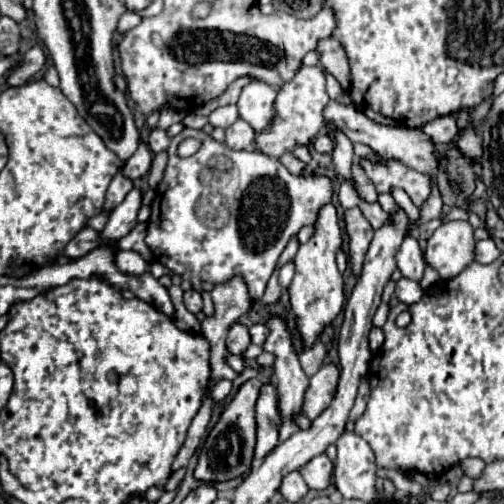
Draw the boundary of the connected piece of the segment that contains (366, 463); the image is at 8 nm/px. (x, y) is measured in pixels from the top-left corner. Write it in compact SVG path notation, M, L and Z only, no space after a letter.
M343 432L337 442L337 452L341 462L335 468L335 486L343 498L375 502L379 492L375 488L377 464L371 446L355 432Z

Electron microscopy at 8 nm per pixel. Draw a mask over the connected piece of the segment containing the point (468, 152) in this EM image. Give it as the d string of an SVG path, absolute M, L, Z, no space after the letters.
M467 130L463 134L459 134L459 148L465 156L477 160L481 158L481 136L473 130Z

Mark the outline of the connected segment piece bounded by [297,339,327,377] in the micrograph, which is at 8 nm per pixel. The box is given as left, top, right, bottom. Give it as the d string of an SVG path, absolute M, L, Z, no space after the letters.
M320 339L311 347L311 349L300 352L297 351L299 361L308 377L313 376L321 368L323 360L327 354L327 349Z

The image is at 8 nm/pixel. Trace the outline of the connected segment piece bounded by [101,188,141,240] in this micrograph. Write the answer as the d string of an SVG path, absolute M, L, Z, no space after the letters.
M133 188L127 194L127 198L119 206L113 208L111 218L105 226L105 230L101 232L101 236L109 238L109 240L117 240L117 238L125 236L131 228L135 228L139 208L141 208L141 190Z

